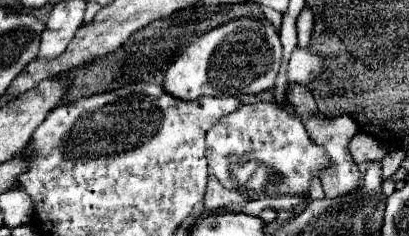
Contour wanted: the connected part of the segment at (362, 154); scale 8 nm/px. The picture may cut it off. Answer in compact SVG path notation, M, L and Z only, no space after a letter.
M356 132L354 138L350 140L348 148L350 148L350 154L356 164L382 162L382 158L390 152L390 148L386 144L374 140L374 136L370 136L366 132Z

